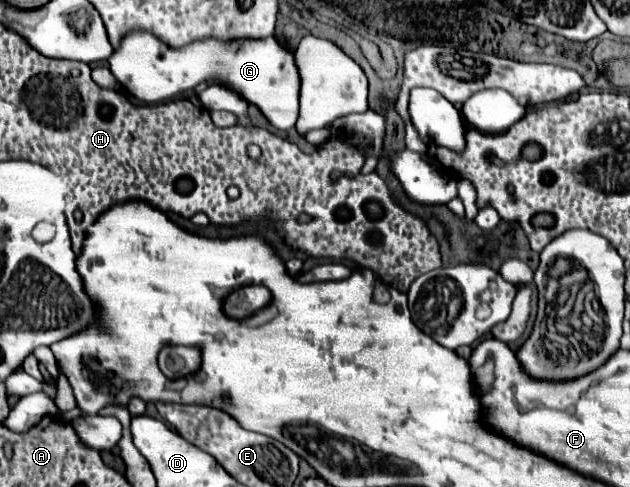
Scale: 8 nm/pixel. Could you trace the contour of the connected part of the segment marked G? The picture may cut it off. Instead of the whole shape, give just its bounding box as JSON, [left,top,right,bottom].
[109,32,299,130]

